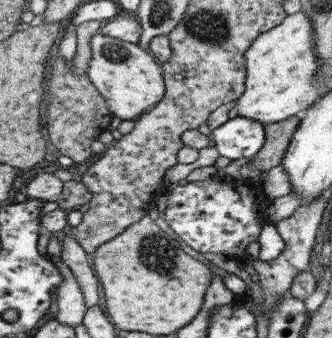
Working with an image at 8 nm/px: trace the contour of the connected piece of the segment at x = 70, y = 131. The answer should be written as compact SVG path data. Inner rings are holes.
M87 20L80 23L75 30L76 48L73 56L73 67L75 70L67 70L67 66L58 52L57 58L51 62L51 75L46 83L48 89L48 103L46 106L45 127L49 141L59 155L67 156L73 163L83 163L91 157L90 144L98 139L98 135L107 131L113 116L101 95L93 88L87 78L87 66L90 58L89 38L98 33L98 29L105 25L106 20Z

